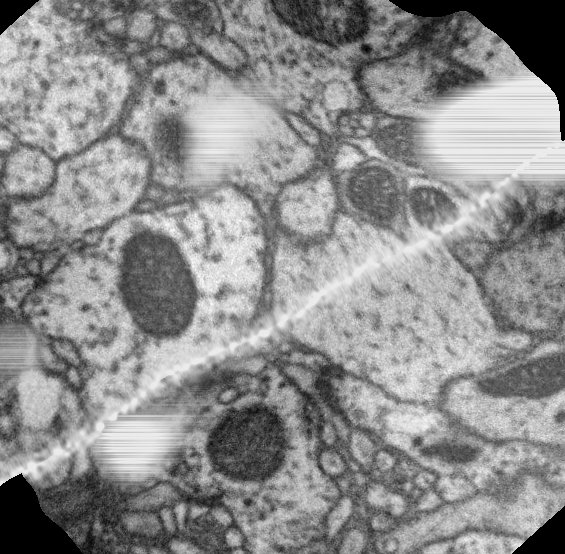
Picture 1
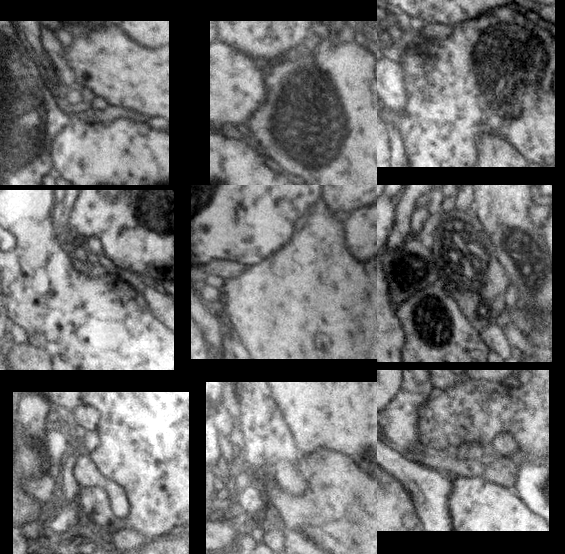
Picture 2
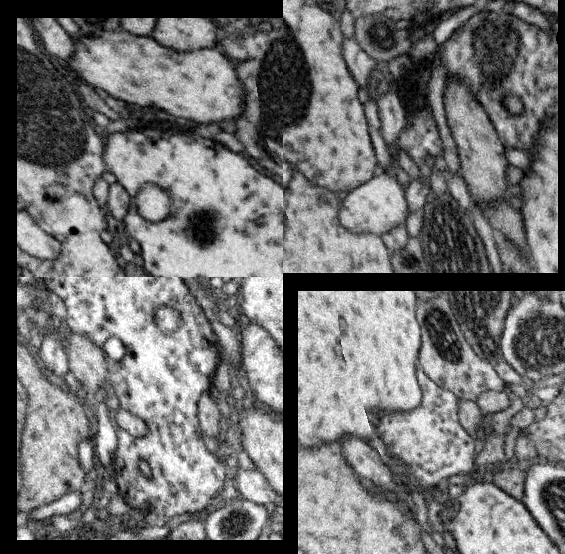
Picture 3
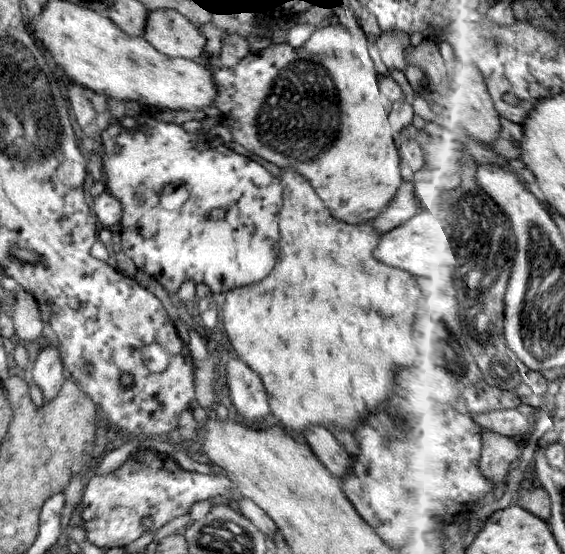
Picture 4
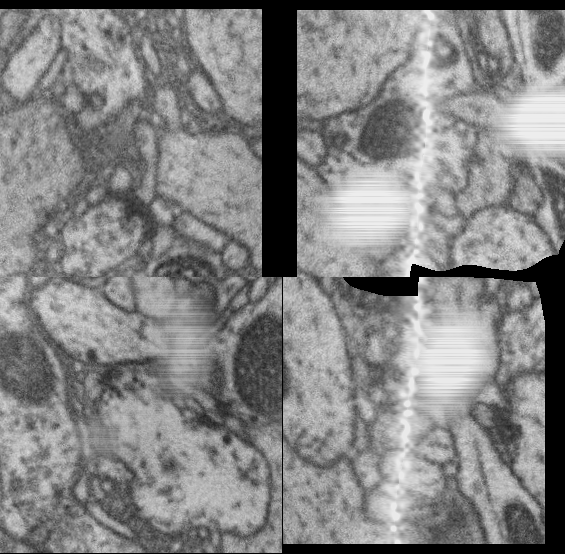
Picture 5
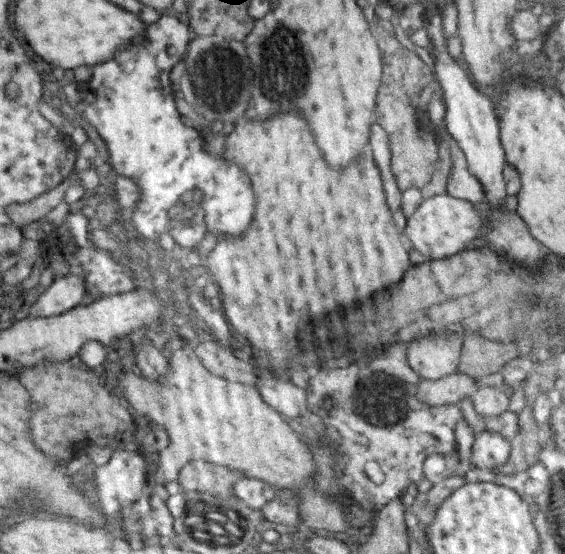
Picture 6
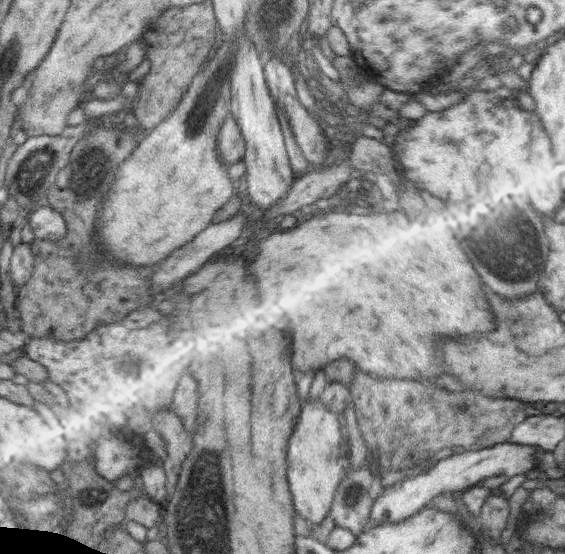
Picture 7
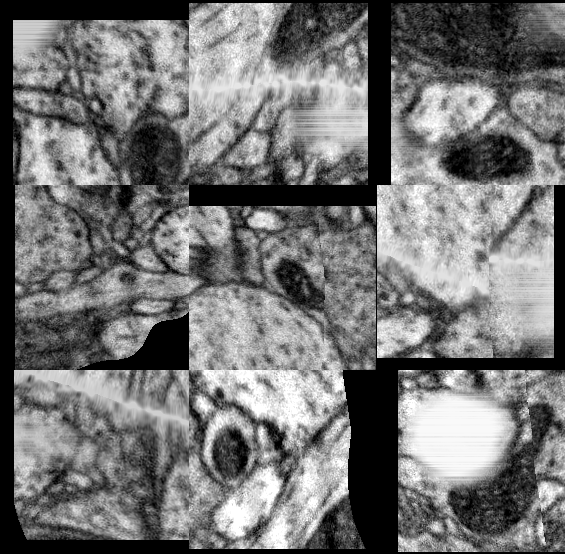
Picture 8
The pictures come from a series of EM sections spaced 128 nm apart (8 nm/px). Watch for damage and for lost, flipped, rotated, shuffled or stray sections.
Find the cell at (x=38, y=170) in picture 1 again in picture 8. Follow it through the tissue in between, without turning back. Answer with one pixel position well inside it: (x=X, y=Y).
(x=29, y=62)

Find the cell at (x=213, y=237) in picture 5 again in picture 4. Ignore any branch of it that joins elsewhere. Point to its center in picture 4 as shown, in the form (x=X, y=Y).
(x=144, y=494)

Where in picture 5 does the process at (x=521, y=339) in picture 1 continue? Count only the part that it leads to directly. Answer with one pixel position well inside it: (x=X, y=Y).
(x=343, y=22)

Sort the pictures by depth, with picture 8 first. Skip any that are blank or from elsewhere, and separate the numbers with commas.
8, 7, 6, 5, 4, 3, 2, 1

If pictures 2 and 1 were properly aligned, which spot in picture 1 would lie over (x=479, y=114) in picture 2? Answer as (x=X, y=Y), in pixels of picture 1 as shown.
(x=317, y=48)

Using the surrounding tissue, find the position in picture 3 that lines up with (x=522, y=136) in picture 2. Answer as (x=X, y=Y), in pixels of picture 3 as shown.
(x=504, y=136)

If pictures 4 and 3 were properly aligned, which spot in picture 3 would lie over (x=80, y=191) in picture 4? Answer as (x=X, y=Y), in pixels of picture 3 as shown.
(x=96, y=181)

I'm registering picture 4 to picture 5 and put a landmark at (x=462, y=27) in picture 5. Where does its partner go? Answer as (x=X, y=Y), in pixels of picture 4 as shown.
(x=468, y=332)

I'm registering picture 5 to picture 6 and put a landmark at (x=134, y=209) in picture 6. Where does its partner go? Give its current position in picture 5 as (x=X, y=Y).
(x=146, y=489)

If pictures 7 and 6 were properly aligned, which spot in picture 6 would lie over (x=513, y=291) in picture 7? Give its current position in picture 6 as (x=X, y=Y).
(x=260, y=67)

